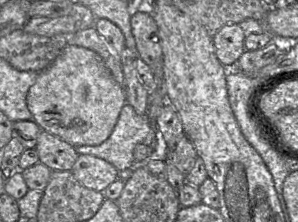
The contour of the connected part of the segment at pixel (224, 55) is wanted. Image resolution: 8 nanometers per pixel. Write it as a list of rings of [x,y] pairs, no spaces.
[[[226,24],[213,36],[216,56],[224,67],[234,67],[245,51],[247,27],[244,24]]]

